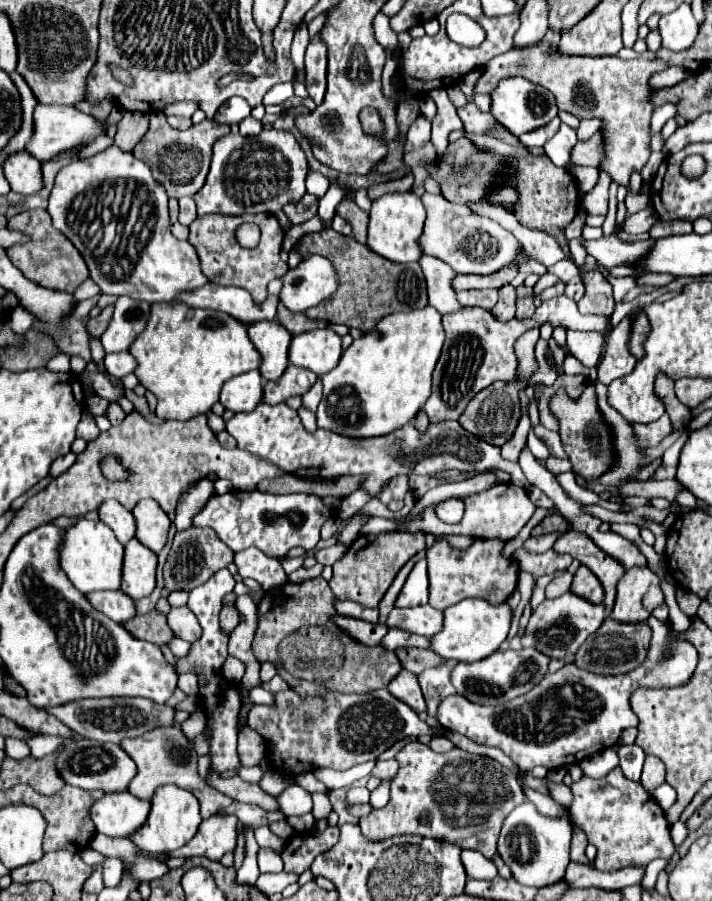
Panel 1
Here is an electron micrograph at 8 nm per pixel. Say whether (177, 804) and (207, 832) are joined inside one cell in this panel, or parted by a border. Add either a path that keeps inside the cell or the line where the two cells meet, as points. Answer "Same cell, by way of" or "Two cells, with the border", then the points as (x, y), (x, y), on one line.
Two cells, with the border (151, 854), (172, 854), (177, 852), (178, 849), (181, 849), (196, 835), (203, 818)

